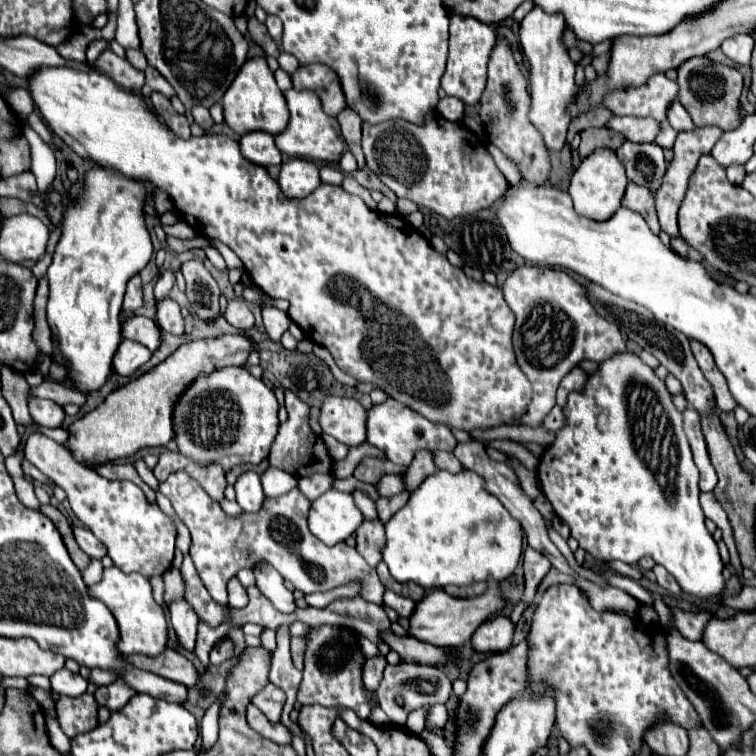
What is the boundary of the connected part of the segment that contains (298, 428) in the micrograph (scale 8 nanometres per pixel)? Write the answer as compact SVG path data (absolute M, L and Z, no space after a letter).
M284 391L284 395L286 395L288 419L286 419L286 423L280 425L280 431L278 431L276 441L272 445L270 465L278 467L282 471L288 471L290 475L296 475L296 477L310 477L312 473L330 473L332 471L332 459L326 451L326 445L318 435L314 435L314 431L308 425L310 407L306 403L302 403L298 399L298 395L292 391Z

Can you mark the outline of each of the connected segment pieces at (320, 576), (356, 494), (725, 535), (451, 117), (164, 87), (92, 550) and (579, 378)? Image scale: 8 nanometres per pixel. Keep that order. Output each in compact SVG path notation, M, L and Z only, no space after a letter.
M176 471L164 483L160 483L160 491L170 499L176 515L188 527L192 535L190 557L204 587L216 603L228 603L226 585L240 569L252 569L264 561L270 563L284 579L292 581L292 585L304 595L330 591L340 585L358 581L362 598L382 605L384 585L376 569L372 569L354 547L348 547L346 543L328 547L314 539L306 523L310 501L300 493L298 487L286 495L266 499L258 513L240 513L238 517L226 515L220 503L210 499L210 495L184 471Z
M352 491L352 497L354 497L356 507L362 511L364 519L374 519L374 517L378 517L378 513L376 513L376 505L374 505L362 491Z
M700 493L700 505L702 505L702 509L704 509L704 515L706 515L708 519L712 519L712 521L716 523L716 527L722 531L722 539L724 539L724 543L726 543L726 547L728 547L729 550L730 562L739 577L741 577L743 567L739 559L734 537L732 537L732 527L730 527L730 523L728 523L726 511L720 507L718 499L716 499L712 493Z
M444 97L438 103L438 113L448 121L460 121L464 115L464 103L456 97Z
M146 67L144 73L146 73L146 83L144 83L142 91L140 91L140 95L142 95L144 99L148 99L152 91L158 91L158 93L162 93L162 95L168 97L168 99L174 97L172 85L170 85L162 75L158 75L158 71L154 71L154 67Z
M72 527L72 529L74 529L74 539L78 547L86 555L90 555L92 559L102 559L106 555L106 547L102 547L102 543L86 527Z
M576 367L574 371L570 371L570 373L562 379L562 383L560 383L560 387L558 387L558 405L564 407L564 405L566 405L566 399L568 399L568 393L572 393L572 391L580 393L580 391L584 389L586 381L588 381L588 373L586 373L586 371L582 371L582 369L578 369L578 367Z

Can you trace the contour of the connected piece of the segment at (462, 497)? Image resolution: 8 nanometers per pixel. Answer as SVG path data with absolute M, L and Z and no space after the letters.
M464 469L462 475L450 475L448 471L438 471L438 473L430 475L430 477L426 477L420 483L420 487L412 493L410 501L396 515L392 515L392 519L386 523L386 543L382 547L384 563L388 565L392 577L398 583L410 583L410 581L414 581L414 583L418 583L422 587L430 587L430 589L432 587L440 589L444 585L472 585L472 583L478 583L478 581L502 581L508 575L512 575L512 571L516 569L516 565L520 561L520 555L522 555L522 527L520 527L520 523L510 515L510 511L494 495L490 495L490 493L484 491L482 479L478 475L474 475L472 471L468 471L468 469Z

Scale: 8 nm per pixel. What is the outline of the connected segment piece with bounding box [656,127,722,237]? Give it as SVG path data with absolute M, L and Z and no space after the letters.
M700 127L700 129L694 129L694 131L678 133L678 137L676 137L676 143L674 143L674 159L668 165L666 179L664 179L658 195L656 195L658 219L660 219L660 225L662 225L662 231L666 231L670 237L678 237L678 221L676 221L676 215L678 215L680 203L684 199L684 193L686 193L686 187L688 187L688 179L694 173L694 167L696 167L700 155L710 153L712 147L714 147L714 143L720 139L720 135L722 135L722 131L718 127Z

